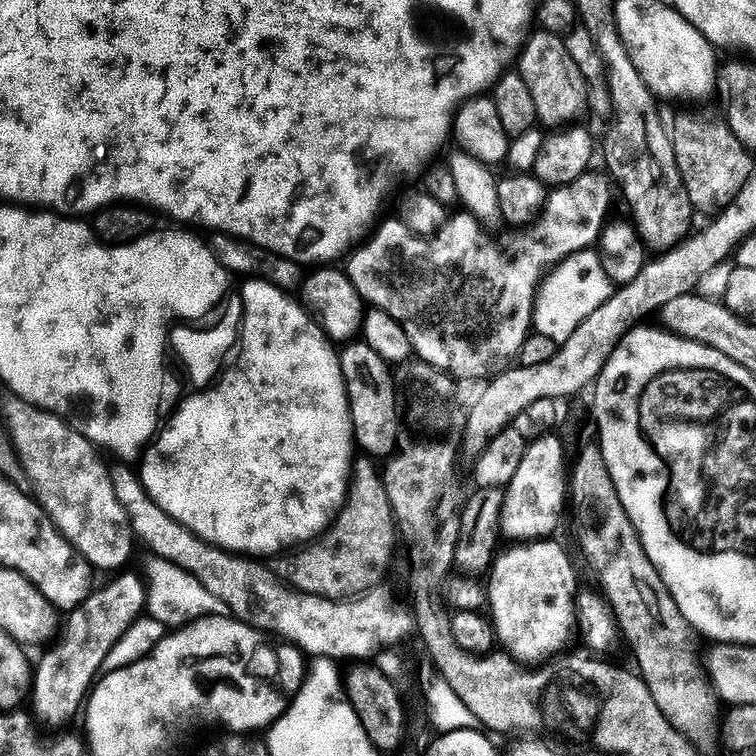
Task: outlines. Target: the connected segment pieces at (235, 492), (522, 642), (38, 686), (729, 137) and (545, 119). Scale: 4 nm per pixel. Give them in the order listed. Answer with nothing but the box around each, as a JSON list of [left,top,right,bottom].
[[138,278,354,558],[486,538,578,662],[30,571,148,724],[667,106,754,214],[518,30,586,126]]

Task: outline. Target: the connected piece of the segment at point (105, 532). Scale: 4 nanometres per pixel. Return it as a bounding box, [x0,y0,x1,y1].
[6,398,134,569]

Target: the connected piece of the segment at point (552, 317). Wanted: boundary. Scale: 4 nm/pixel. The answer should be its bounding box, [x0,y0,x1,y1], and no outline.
[532,250,614,342]

